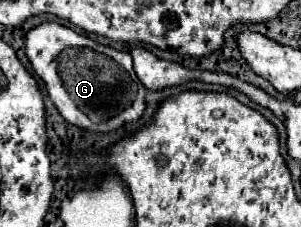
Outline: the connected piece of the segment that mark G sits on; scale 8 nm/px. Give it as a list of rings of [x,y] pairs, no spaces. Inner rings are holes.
[[[46,22],[26,34],[26,56],[30,58],[34,72],[46,82],[48,94],[56,104],[58,112],[62,114],[62,118],[82,130],[100,132],[100,134],[114,132],[124,124],[132,124],[140,120],[146,110],[146,88],[138,80],[132,68],[132,56],[128,52],[118,52],[66,26],[60,26],[56,22]]]

